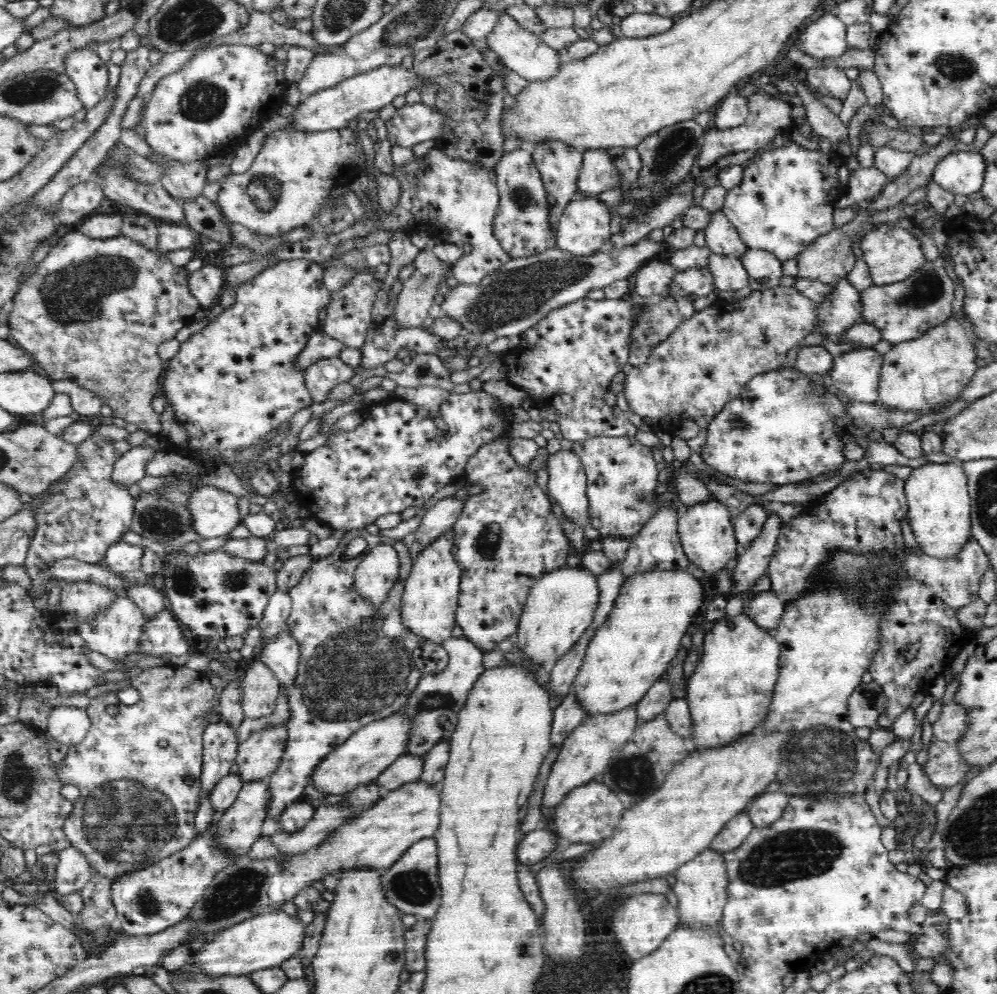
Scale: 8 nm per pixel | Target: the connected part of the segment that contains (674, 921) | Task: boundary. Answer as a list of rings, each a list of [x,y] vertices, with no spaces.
[[[648,894],[648,896],[632,896],[628,898],[616,912],[612,922],[612,932],[620,944],[620,948],[633,962],[655,952],[676,930],[679,924],[676,908],[672,908],[666,894]]]

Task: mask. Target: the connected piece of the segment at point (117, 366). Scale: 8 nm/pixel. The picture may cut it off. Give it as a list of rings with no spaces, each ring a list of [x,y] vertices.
[[[74,231],[55,239],[46,257],[13,298],[7,323],[10,335],[20,349],[33,356],[50,380],[70,380],[91,390],[112,409],[113,417],[158,436],[161,416],[151,406],[158,394],[158,378],[164,375],[158,347],[176,338],[180,329],[194,322],[194,314],[203,309],[188,286],[189,272],[122,234],[100,239]]]

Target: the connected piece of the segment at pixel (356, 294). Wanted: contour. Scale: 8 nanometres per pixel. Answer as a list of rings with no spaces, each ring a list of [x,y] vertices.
[[[364,269],[354,278],[350,278],[338,292],[331,292],[330,302],[326,306],[326,318],[322,327],[323,332],[349,349],[360,349],[365,344],[368,324],[371,320],[371,310],[377,290],[380,288],[374,274]]]

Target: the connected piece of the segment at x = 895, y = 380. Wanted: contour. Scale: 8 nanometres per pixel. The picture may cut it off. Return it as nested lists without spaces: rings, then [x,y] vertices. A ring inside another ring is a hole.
[[[952,315],[942,324],[929,328],[928,334],[894,345],[883,355],[878,402],[904,412],[939,413],[958,399],[978,371],[975,346],[978,340],[974,323],[968,317],[958,319]]]

